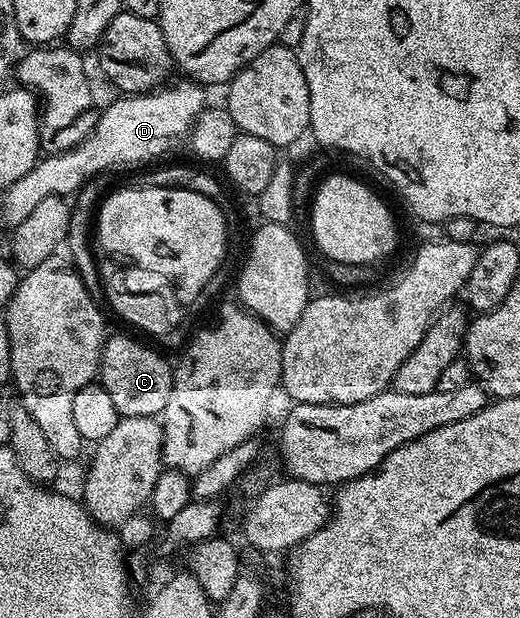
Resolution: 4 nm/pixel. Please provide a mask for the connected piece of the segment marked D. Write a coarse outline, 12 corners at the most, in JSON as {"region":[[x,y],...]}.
{"region":[[189,79],[119,96],[86,136],[90,171],[154,161],[208,103]]}

